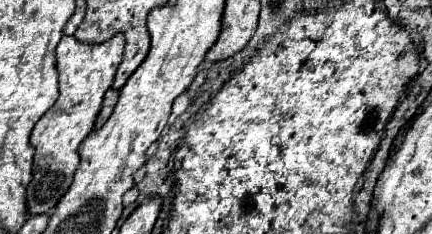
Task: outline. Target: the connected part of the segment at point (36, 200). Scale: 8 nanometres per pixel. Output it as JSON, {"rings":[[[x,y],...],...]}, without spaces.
{"rings":[[[119,33],[101,45],[87,45],[75,37],[63,37],[57,45],[57,71],[59,71],[59,99],[45,113],[31,133],[35,147],[33,179],[27,187],[27,211],[31,215],[51,213],[63,193],[73,181],[79,165],[79,143],[93,131],[95,119],[103,105],[105,91],[113,85],[113,77],[123,57],[125,37]]]}

